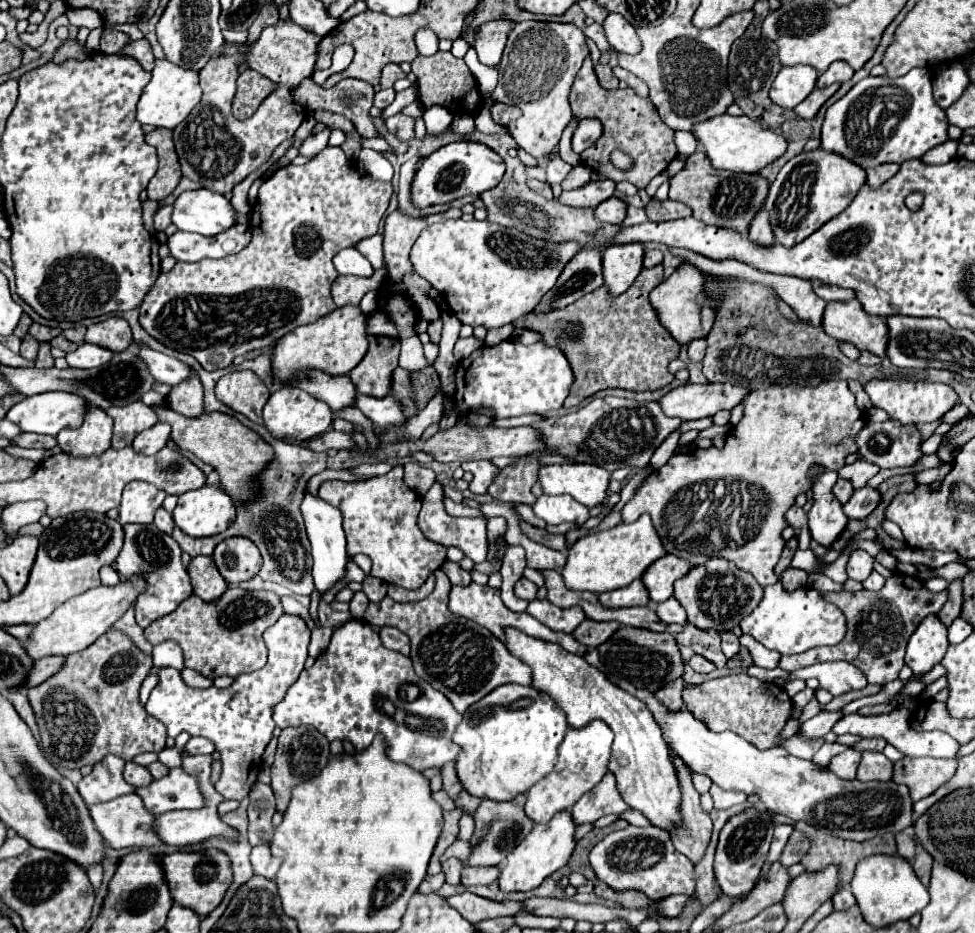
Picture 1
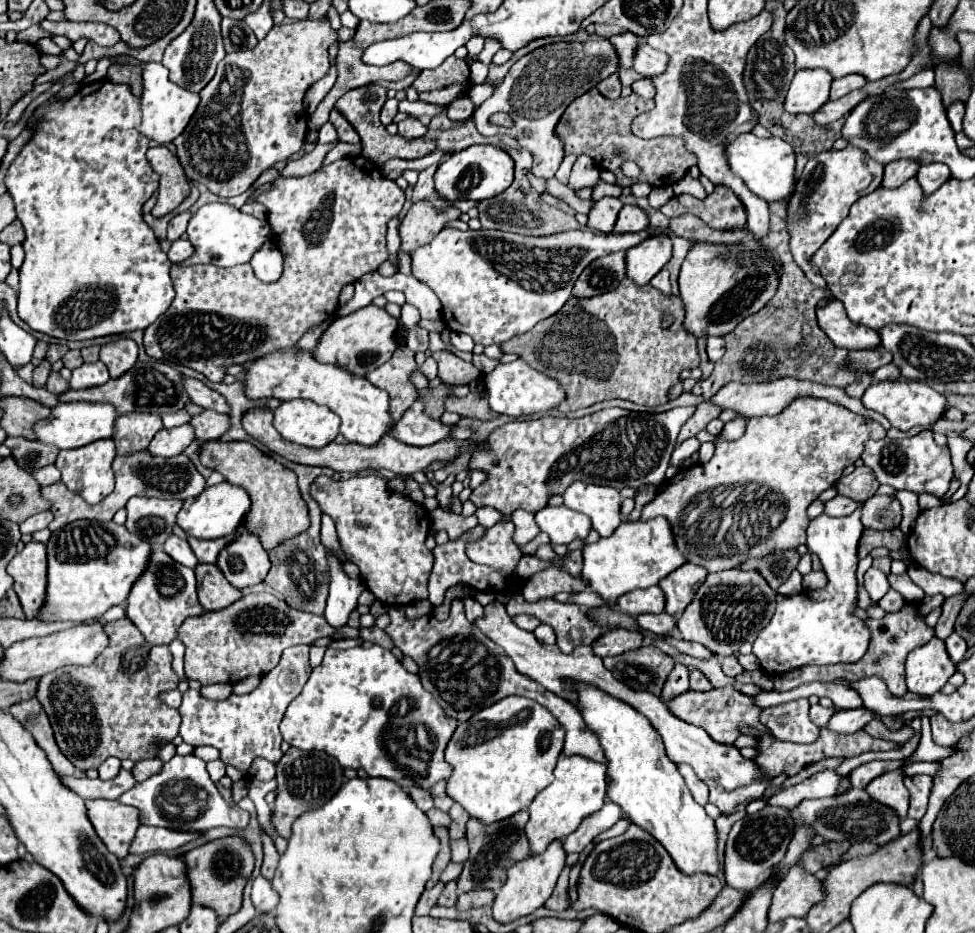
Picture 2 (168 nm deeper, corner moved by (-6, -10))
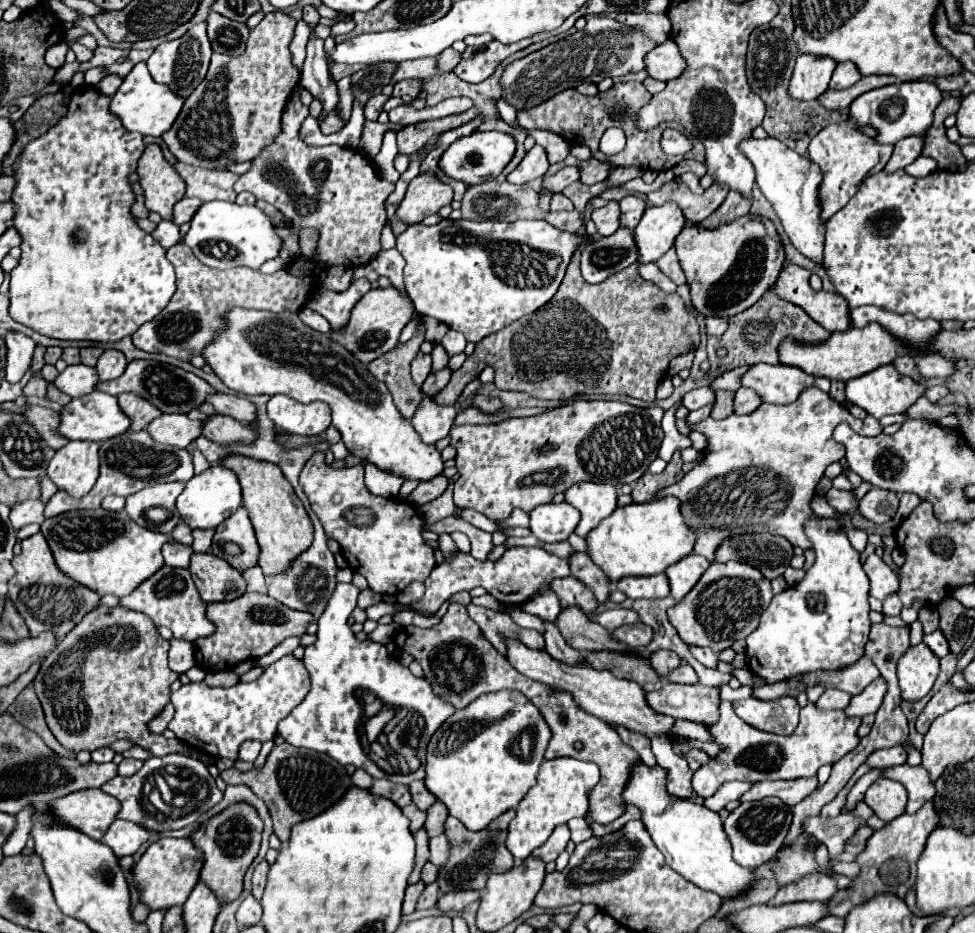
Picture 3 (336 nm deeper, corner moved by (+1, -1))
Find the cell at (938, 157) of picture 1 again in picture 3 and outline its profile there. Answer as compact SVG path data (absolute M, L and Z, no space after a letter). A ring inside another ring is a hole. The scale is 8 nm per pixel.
M918 156L910 166L906 166L904 170L906 172L910 172L912 176L916 176L916 178L924 178L926 174L930 174L930 172L934 172L938 168L938 162L934 160L934 158L928 158L928 156Z

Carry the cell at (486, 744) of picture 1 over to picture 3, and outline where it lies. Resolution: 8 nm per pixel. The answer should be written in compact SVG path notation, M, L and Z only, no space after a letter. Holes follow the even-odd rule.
M518 690L482 694L466 708L456 710L430 738L424 782L428 790L446 804L450 816L460 818L468 830L482 830L490 820L498 818L510 808L516 808L524 794L536 784L550 736L552 732L540 710Z

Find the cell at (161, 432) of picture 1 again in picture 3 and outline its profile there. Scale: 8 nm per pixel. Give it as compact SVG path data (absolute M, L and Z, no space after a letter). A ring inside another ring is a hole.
M162 414L146 430L158 444L186 448L200 436L200 420L190 420L186 414Z

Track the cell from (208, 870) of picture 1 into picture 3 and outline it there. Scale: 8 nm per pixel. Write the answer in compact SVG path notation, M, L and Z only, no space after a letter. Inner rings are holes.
M234 804L220 812L218 816L204 822L190 840L194 846L204 854L204 864L200 870L200 882L206 884L222 904L232 902L242 892L242 878L258 854L260 848L260 832L262 820L258 818L256 810L248 804Z

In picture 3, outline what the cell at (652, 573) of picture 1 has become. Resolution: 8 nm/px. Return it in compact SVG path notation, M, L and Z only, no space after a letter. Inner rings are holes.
M688 554L676 564L666 568L666 576L670 582L670 596L678 602L682 600L698 582L702 572L710 566L710 562L698 554Z

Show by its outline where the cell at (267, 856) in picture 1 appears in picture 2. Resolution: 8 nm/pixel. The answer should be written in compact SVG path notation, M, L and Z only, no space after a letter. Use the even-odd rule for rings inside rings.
M263 877L253 881L253 891L251 891L251 901L257 913L273 913L273 909L279 903L279 895L271 891L271 883Z

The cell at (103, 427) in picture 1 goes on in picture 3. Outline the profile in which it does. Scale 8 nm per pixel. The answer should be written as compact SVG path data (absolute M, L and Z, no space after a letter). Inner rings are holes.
M90 440L68 442L64 448L56 450L46 474L60 490L66 490L74 498L86 496L100 474L98 448L100 444Z

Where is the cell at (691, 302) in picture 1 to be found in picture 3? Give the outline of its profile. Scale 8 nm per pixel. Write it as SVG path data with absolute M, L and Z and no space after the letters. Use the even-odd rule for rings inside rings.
M744 216L716 230L682 228L676 236L676 252L686 274L692 306L702 316L732 318L754 306L770 290L784 266L784 248L776 228L766 218Z

